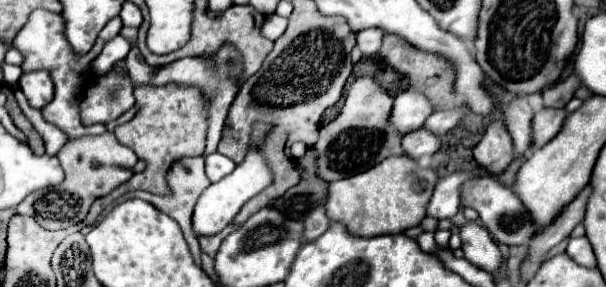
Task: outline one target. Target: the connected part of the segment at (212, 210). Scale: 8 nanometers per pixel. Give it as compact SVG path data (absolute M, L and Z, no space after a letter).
M250 151L244 159L244 163L236 165L236 169L226 175L224 179L220 179L218 183L206 187L206 191L200 195L196 207L194 207L194 215L192 215L192 229L196 237L208 237L208 235L216 235L220 233L226 225L232 223L232 219L236 217L236 213L240 211L240 207L252 199L254 195L258 195L262 189L266 189L272 183L272 173L266 167L262 155L258 151Z

